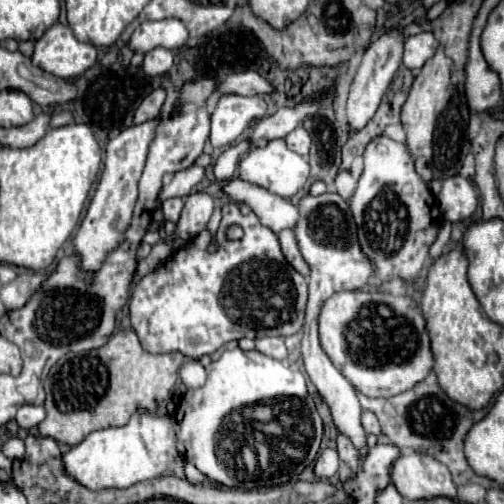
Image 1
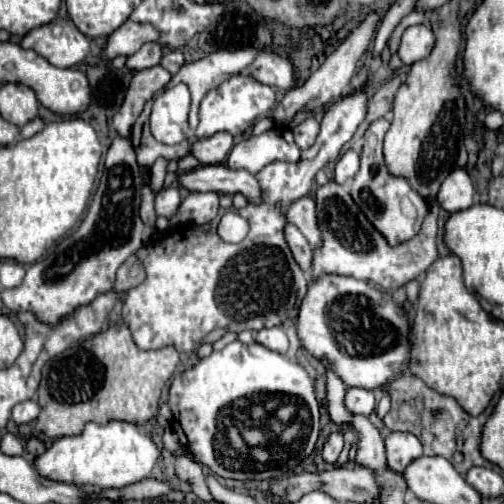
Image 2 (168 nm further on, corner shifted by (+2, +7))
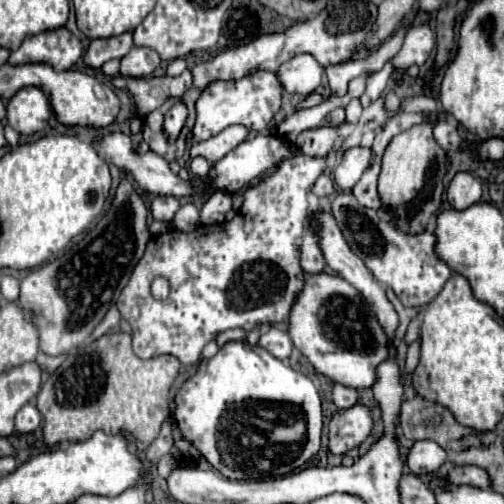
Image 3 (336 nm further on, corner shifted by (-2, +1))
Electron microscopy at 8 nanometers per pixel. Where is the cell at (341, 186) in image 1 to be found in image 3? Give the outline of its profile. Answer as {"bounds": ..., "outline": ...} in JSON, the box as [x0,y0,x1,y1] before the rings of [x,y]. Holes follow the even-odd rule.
{"bounds":[334,148,370,190],"outline":[[[350,148],[344,152],[342,162],[334,170],[334,180],[342,190],[350,190],[370,164],[368,148]]]}

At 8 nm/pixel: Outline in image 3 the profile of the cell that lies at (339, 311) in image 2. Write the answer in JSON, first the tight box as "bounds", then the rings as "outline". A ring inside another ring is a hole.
{"bounds":[288,274,392,388],"outline":[[[314,274],[306,280],[290,312],[288,334],[318,374],[350,388],[372,388],[378,380],[376,368],[390,358],[392,338],[378,322],[366,298],[340,276]]]}

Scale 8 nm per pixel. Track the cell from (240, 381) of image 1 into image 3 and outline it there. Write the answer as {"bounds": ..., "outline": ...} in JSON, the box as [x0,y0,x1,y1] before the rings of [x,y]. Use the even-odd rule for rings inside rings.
{"bounds":[174,342,322,480],"outline":[[[226,342],[218,354],[210,360],[202,360],[198,372],[190,376],[174,396],[176,410],[174,422],[180,428],[182,436],[194,444],[200,454],[208,460],[208,464],[218,470],[222,476],[230,480],[270,480],[282,478],[298,468],[302,468],[312,456],[320,450],[320,436],[322,436],[322,402],[314,382],[298,372],[292,370],[286,362],[274,358],[260,346],[248,346],[244,342]],[[256,420],[268,420],[278,424],[294,424],[302,420],[306,424],[306,436],[302,444],[274,444],[266,432],[262,432]]]}

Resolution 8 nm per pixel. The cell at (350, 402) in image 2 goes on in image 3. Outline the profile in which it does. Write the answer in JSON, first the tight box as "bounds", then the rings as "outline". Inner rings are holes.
{"bounds":[332,384,360,410],"outline":[[[334,384],[332,396],[334,396],[334,404],[336,404],[340,410],[352,408],[352,406],[356,406],[356,404],[360,402],[360,392],[358,392],[358,390],[346,388],[346,386],[340,386],[340,384]]]}

